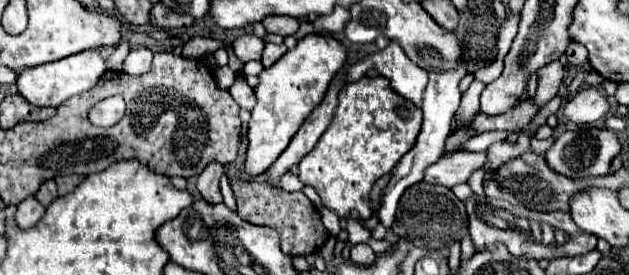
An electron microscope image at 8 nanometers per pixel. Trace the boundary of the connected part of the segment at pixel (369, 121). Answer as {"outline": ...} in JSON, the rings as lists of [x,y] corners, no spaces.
{"outline":[[[376,76],[376,78],[360,78],[360,82],[350,82],[344,84],[344,88],[338,94],[338,108],[334,112],[332,124],[328,126],[328,130],[320,136],[318,144],[314,146],[312,152],[308,152],[304,156],[304,160],[298,164],[300,172],[300,180],[308,186],[312,186],[320,198],[322,204],[328,210],[334,210],[340,218],[344,218],[348,212],[356,210],[360,214],[362,220],[368,220],[372,216],[372,208],[370,208],[370,190],[374,186],[374,182],[392,172],[394,166],[398,164],[398,160],[414,146],[414,140],[420,132],[420,124],[422,124],[422,110],[414,108],[408,100],[404,100],[402,96],[398,96],[386,78]]]}

